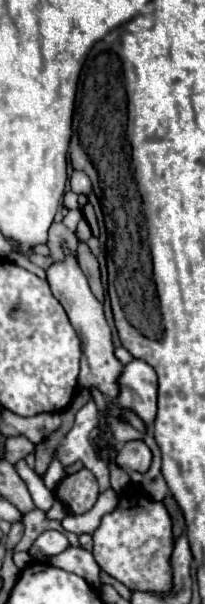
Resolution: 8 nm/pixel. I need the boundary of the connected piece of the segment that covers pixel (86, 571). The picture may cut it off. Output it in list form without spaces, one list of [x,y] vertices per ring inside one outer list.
[[[68,546],[64,552],[52,556],[50,564],[56,566],[56,568],[62,568],[66,572],[74,572],[74,574],[82,576],[94,588],[100,586],[100,582],[98,582],[100,566],[96,564],[94,556],[88,550],[80,548],[80,546],[78,548],[76,546]]]

